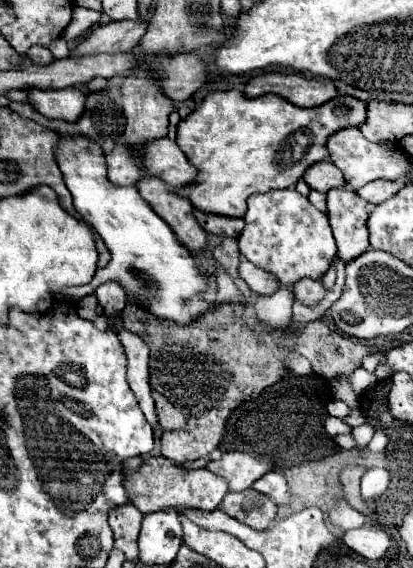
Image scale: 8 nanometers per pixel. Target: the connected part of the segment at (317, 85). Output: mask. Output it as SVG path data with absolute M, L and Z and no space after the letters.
M270 72L252 78L244 90L246 96L254 98L260 94L278 94L300 108L314 108L332 100L338 90L332 80L324 78L306 78L302 74Z

